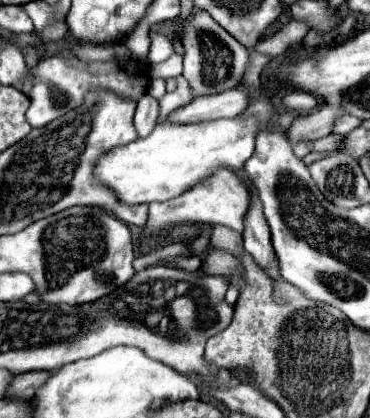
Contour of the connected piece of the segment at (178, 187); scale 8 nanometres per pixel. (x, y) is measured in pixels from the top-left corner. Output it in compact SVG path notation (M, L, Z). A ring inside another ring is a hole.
M217 119L217 121L203 121L193 125L157 125L147 137L139 137L129 145L113 147L111 151L103 153L97 159L93 169L93 177L101 181L107 189L115 193L115 199L121 205L143 205L153 201L167 201L171 197L181 195L185 189L193 187L199 179L205 179L213 169L227 167L227 169L241 169L245 161L253 155L255 149L255 135L259 131L259 123L255 119Z

